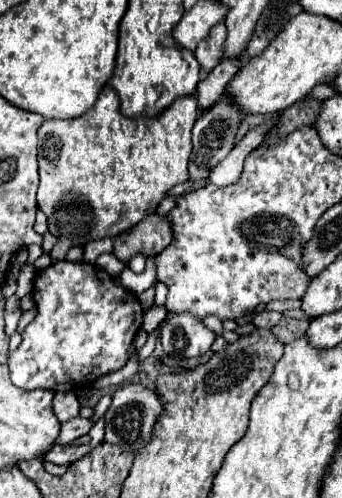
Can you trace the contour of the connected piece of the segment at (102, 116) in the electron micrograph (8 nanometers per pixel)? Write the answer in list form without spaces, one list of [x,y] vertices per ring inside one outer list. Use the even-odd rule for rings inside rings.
[[[106,86],[102,92],[100,92],[100,98],[98,102],[84,114],[84,116],[78,116],[78,118],[72,118],[72,120],[46,120],[44,126],[40,128],[38,132],[38,138],[40,138],[40,146],[38,146],[38,164],[40,164],[40,188],[38,188],[38,208],[48,216],[48,224],[50,224],[50,232],[54,236],[60,238],[60,244],[54,248],[54,256],[56,258],[64,258],[66,252],[72,248],[72,244],[88,244],[92,240],[100,240],[100,238],[116,238],[118,234],[130,230],[132,226],[136,226],[142,218],[146,218],[148,214],[152,214],[160,200],[168,196],[170,188],[174,188],[176,184],[182,184],[188,180],[188,158],[190,158],[190,152],[192,152],[192,140],[190,140],[190,130],[192,130],[192,124],[194,120],[198,118],[198,104],[192,96],[188,98],[180,98],[176,100],[170,108],[166,108],[166,112],[158,118],[136,118],[136,120],[130,120],[126,116],[122,116],[118,112],[118,96],[114,96],[116,92]]]

